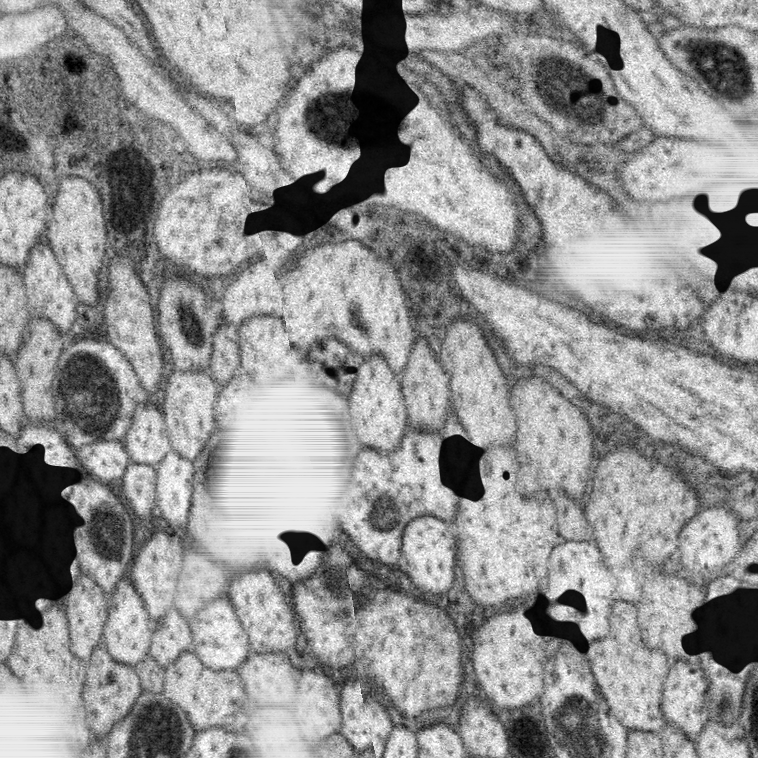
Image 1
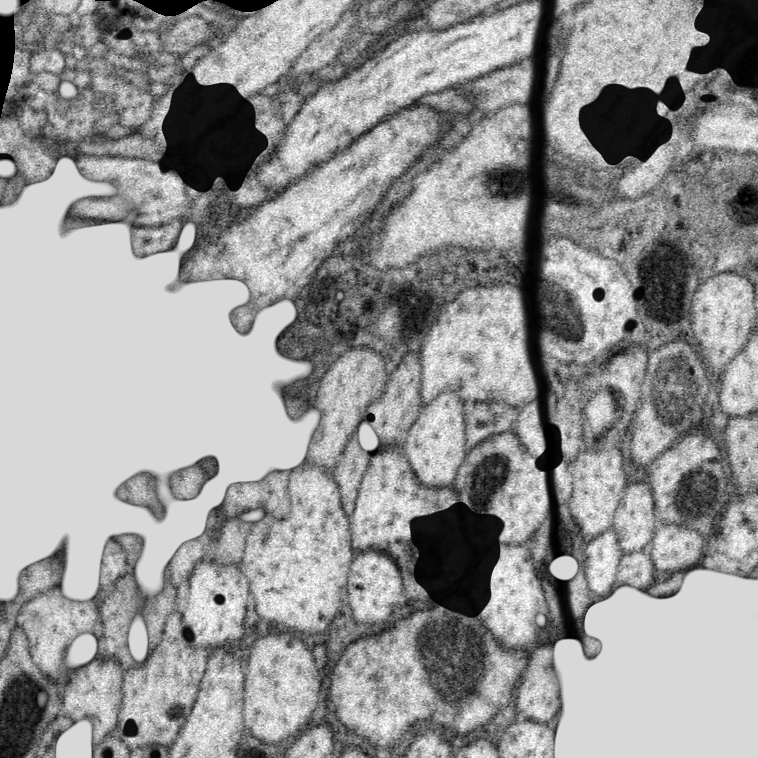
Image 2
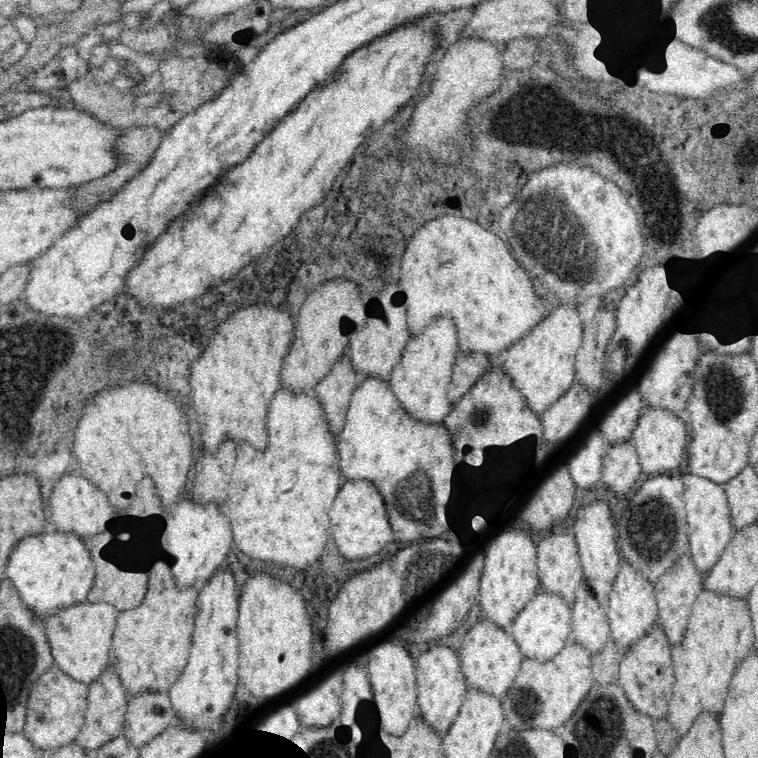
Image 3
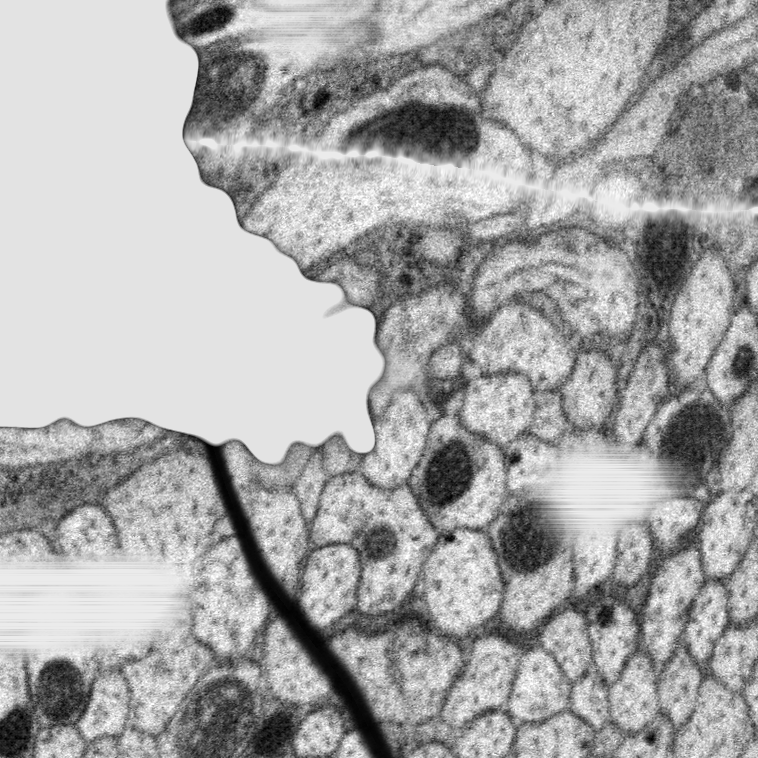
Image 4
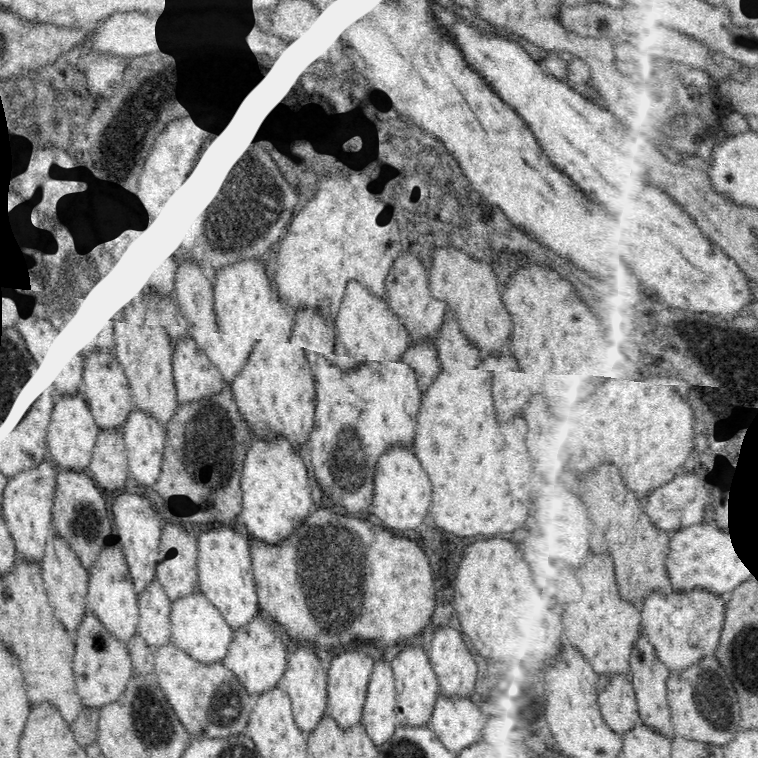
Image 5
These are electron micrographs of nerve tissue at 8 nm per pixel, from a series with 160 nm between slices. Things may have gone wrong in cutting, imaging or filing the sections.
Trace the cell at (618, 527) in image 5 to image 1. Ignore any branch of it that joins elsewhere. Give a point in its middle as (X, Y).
(667, 624)

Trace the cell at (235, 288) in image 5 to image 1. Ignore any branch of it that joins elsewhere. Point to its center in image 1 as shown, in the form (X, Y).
(270, 349)

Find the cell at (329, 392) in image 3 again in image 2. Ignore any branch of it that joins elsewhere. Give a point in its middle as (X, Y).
(357, 456)

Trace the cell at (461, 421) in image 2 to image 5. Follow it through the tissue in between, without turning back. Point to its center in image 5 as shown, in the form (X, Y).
(374, 337)

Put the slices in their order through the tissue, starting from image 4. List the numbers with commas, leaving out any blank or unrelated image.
4, 1, 2, 3, 5

